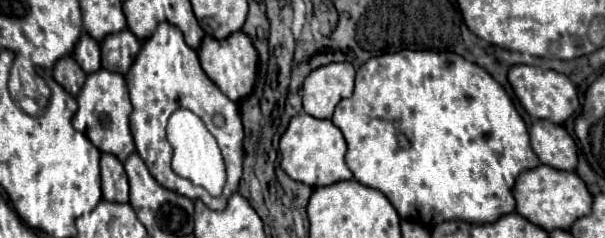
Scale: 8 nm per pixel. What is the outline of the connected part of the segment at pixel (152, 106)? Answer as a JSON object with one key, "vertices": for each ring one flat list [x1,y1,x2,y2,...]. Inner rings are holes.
{"vertices":[[160,23,156,27,154,35,144,41,140,55,136,57,136,63,132,65,132,71,126,75,128,91,130,91,130,101,132,101,132,115,130,115,130,131,134,135,136,143,136,153,144,159,148,171,152,171,152,177,162,185,168,187,170,191,184,195,188,199,202,199,204,205,212,211,222,211,226,207,228,197,238,189,238,181,242,177,242,159,244,159,244,131,242,131,242,121,238,113,238,105,232,103,210,79,204,75,198,53,186,45,182,31,170,23],[176,109,190,109,196,113,208,127,208,131,216,137,218,147,224,155,226,171,228,171,228,181,224,185,224,191,220,197,212,199,202,187,196,187,188,183,188,179,180,179,172,167,172,147,166,139,166,121]]}

